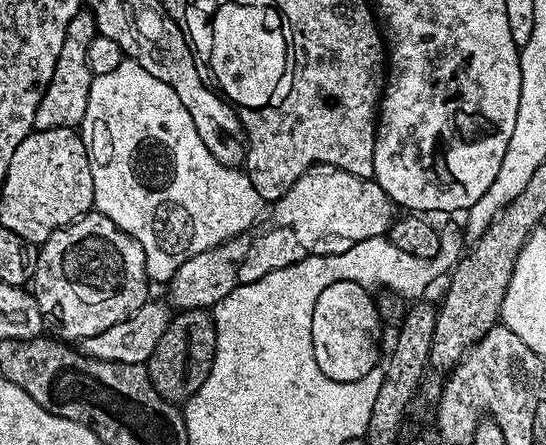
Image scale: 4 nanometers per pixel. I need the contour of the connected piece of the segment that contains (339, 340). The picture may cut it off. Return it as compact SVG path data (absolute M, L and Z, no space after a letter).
M343 281L330 283L318 295L318 303L314 303L312 342L314 359L318 359L322 375L342 383L354 383L365 380L377 368L380 345L376 340L380 337L382 318L377 298L368 293L371 292L357 281Z

